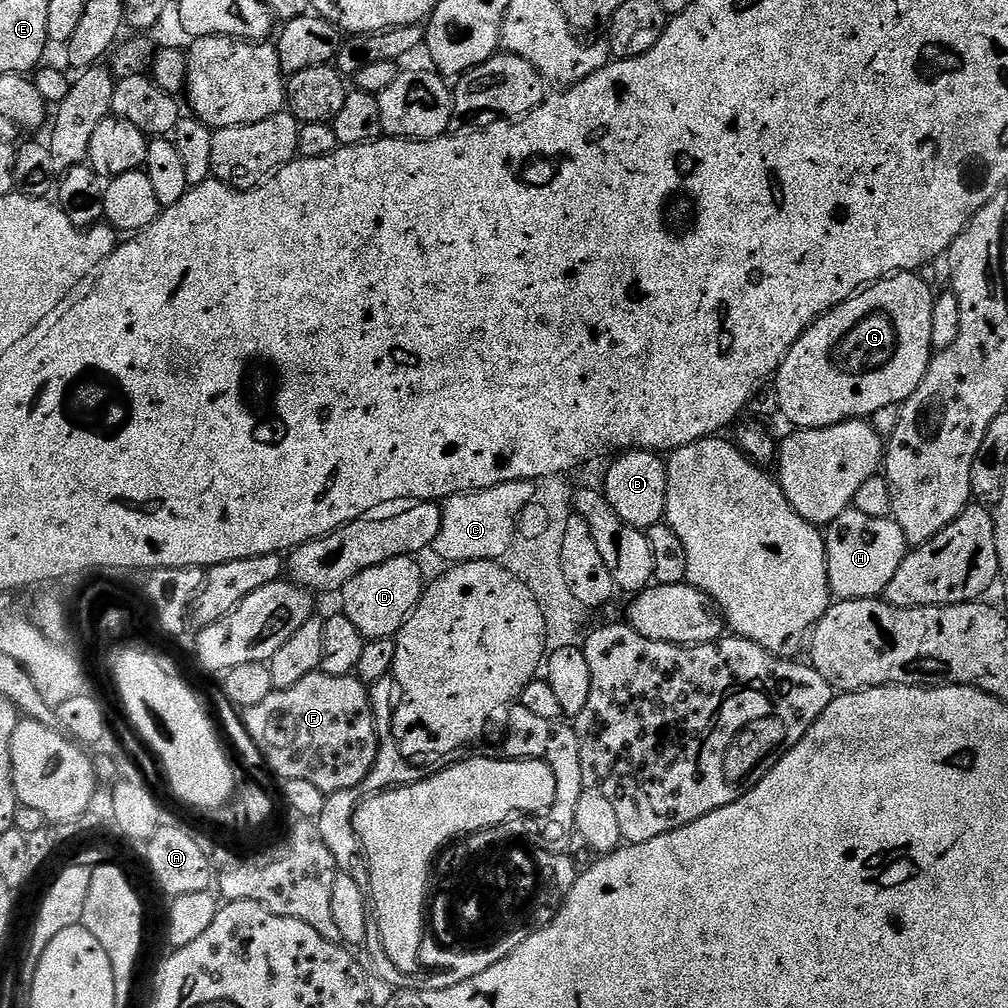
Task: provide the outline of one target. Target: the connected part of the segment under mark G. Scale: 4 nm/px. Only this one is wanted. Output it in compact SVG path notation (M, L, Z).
M898 272L894 276L889 276L883 280L877 280L876 283L868 285L867 288L856 293L846 302L842 302L836 308L831 308L824 316L820 316L814 321L803 334L798 338L798 342L794 342L794 346L784 355L784 361L780 364L778 371L775 373L776 380L776 400L780 403L780 412L789 420L790 423L796 424L797 429L806 428L829 428L835 424L841 424L847 420L863 420L870 418L878 410L882 410L882 406L899 406L905 400L910 398L910 394L914 394L914 390L918 390L918 386L922 382L922 378L928 372L928 363L932 361L934 349L932 347L932 339L930 338L930 330L934 319L934 302L936 296L932 288L926 281L916 272Z

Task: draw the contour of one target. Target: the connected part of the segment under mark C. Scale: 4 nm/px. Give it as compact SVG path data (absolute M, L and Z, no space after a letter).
M515 480L509 484L483 488L477 492L449 496L443 501L440 509L442 530L438 530L434 552L442 559L449 560L447 563L452 566L475 560L503 561L512 541L518 536L519 516L523 508L534 500L536 487L531 480Z

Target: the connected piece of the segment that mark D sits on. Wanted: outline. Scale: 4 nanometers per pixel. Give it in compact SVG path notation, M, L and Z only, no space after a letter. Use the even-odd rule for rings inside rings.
M399 556L382 562L378 566L370 566L362 570L352 581L344 585L342 615L350 618L354 626L358 626L365 641L395 637L401 626L411 616L412 611L416 609L416 603L424 595L426 587L424 572L415 564L416 562L411 556Z

